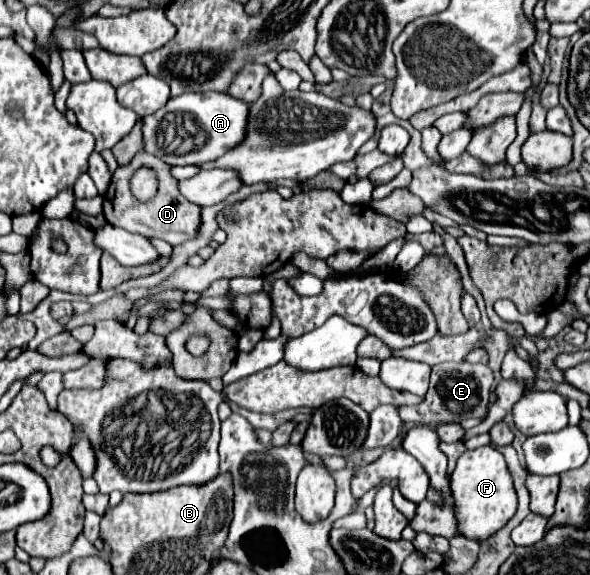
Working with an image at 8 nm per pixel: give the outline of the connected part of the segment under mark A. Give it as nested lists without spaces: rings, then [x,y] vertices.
[[[182,93],[168,99],[160,111],[142,117],[144,151],[160,157],[168,165],[196,165],[212,161],[244,139],[246,117],[248,103],[232,99],[226,93]]]

